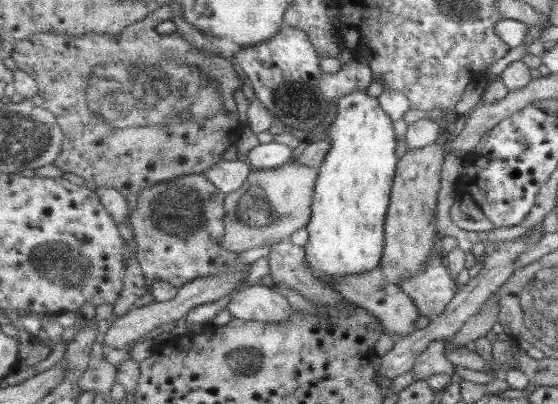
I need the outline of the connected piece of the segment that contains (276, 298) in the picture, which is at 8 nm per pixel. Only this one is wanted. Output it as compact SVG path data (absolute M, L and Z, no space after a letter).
M256 283L232 294L227 309L237 318L245 321L284 322L293 316L286 296L271 287Z

